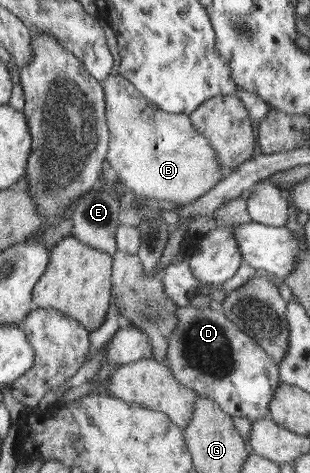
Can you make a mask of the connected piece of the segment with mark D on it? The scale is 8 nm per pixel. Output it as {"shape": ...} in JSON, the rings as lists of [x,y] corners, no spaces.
{"shape":[[[179,307],[177,318],[179,328],[173,329],[167,351],[167,365],[172,368],[177,380],[203,398],[211,398],[231,416],[242,416],[252,422],[267,414],[268,404],[279,384],[279,364],[261,348],[260,343],[243,332],[223,310],[218,311],[213,307]]]}

